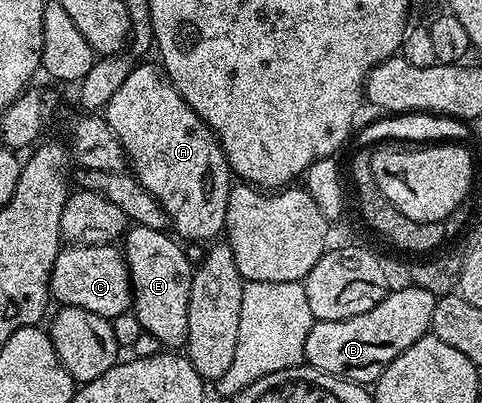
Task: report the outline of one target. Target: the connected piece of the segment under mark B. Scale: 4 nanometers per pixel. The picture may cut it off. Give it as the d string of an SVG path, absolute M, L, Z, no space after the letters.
M407 287L397 292L389 291L373 309L356 317L342 321L315 321L310 334L306 334L304 358L307 367L365 386L379 380L392 359L429 335L432 326L437 296L430 290Z

